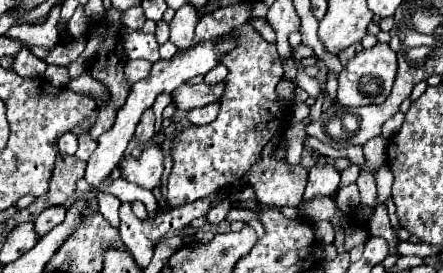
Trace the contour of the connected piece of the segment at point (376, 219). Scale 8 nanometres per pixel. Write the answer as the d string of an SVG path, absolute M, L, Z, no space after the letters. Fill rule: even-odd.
M377 205L377 207L373 209L373 215L371 215L371 219L369 219L369 230L373 236L381 236L388 241L391 255L396 253L397 239L391 227L390 219L387 217L385 205Z

